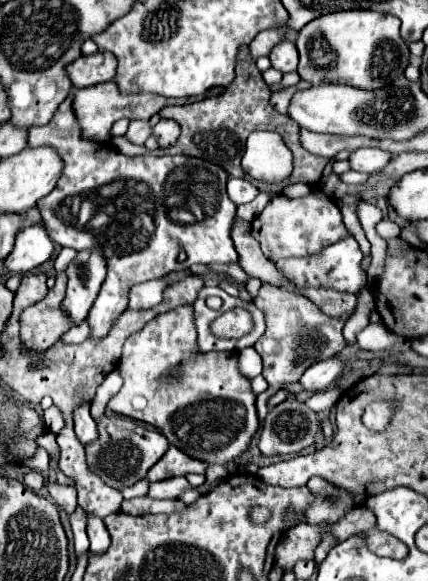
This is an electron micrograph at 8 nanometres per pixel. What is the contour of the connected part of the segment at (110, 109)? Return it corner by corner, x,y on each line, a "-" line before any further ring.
114,81
100,83
96,87
86,87
86,89
74,89
72,91
72,111
76,113
76,121
80,125
80,131
84,133
84,139
92,139
96,143
104,143
110,139
110,129
114,121
126,117
126,119
150,119
164,107
164,97
154,95
154,93
136,93
136,95
120,95
118,87

